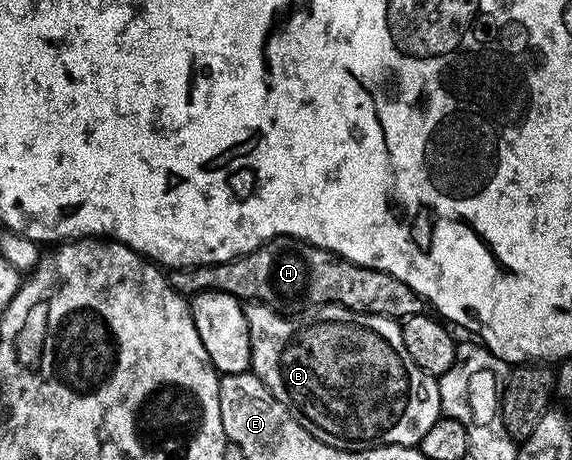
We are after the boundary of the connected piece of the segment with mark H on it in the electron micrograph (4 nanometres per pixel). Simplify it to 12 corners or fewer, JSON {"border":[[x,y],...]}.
{"border":[[275,237],[176,267],[188,299],[225,293],[289,315],[318,305],[400,319],[424,298],[394,275]]}

